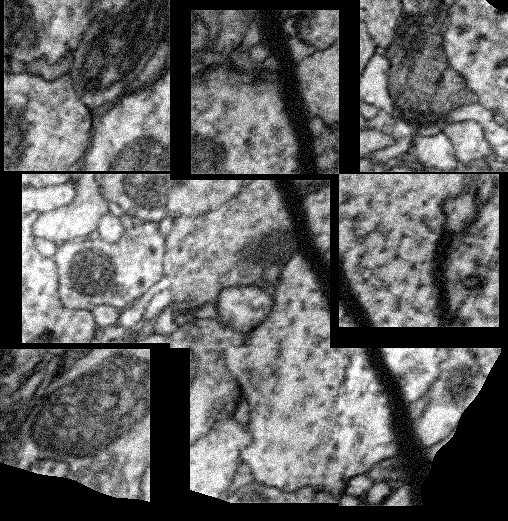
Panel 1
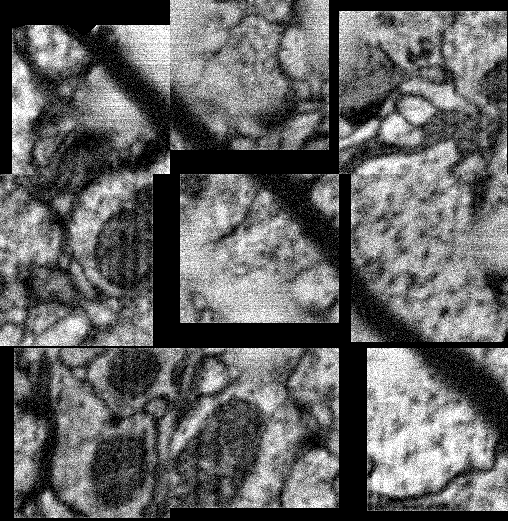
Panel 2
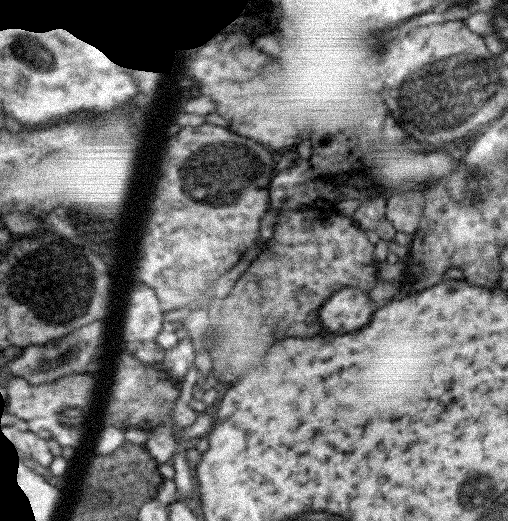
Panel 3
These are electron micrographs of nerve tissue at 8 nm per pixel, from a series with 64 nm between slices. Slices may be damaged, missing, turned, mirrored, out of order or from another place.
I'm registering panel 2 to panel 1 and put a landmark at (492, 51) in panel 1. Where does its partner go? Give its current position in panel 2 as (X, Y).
(400, 19)

